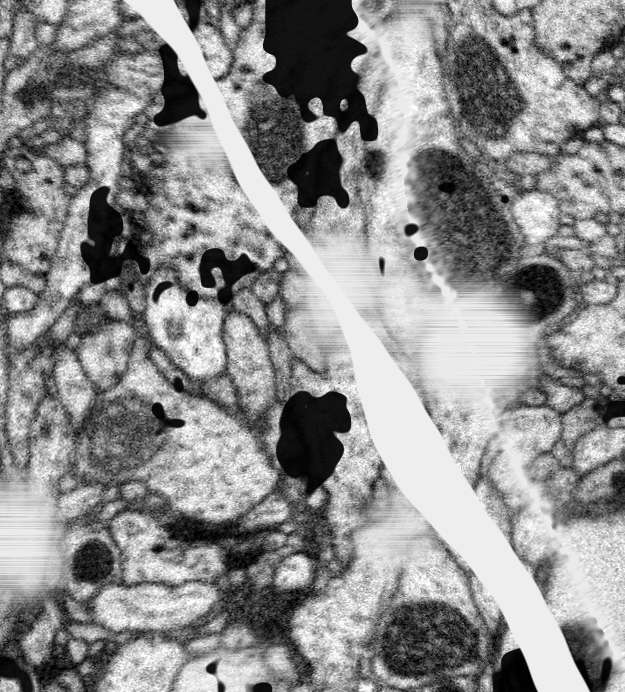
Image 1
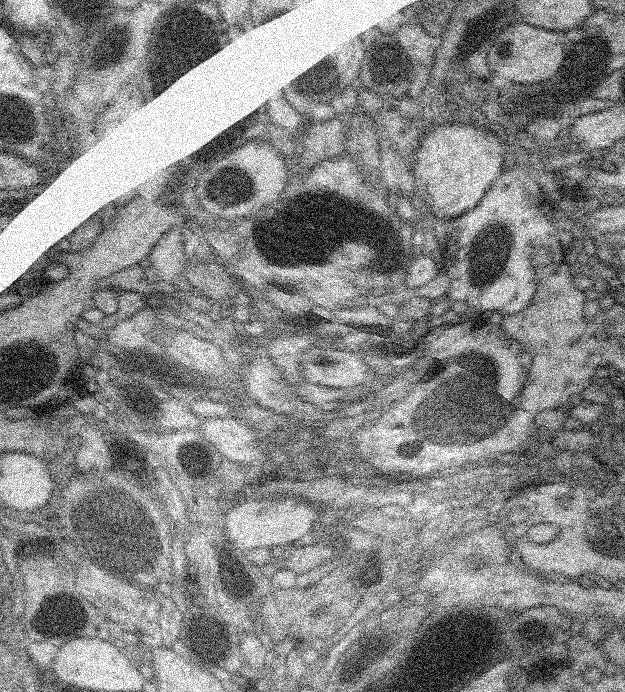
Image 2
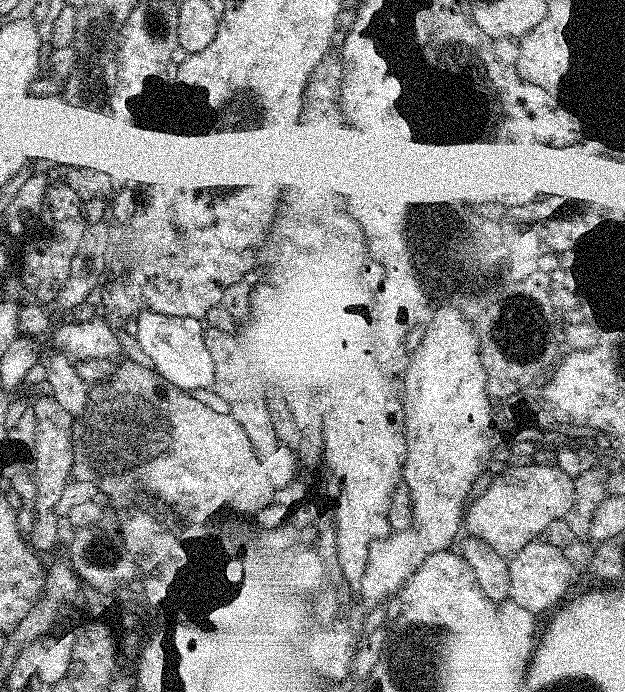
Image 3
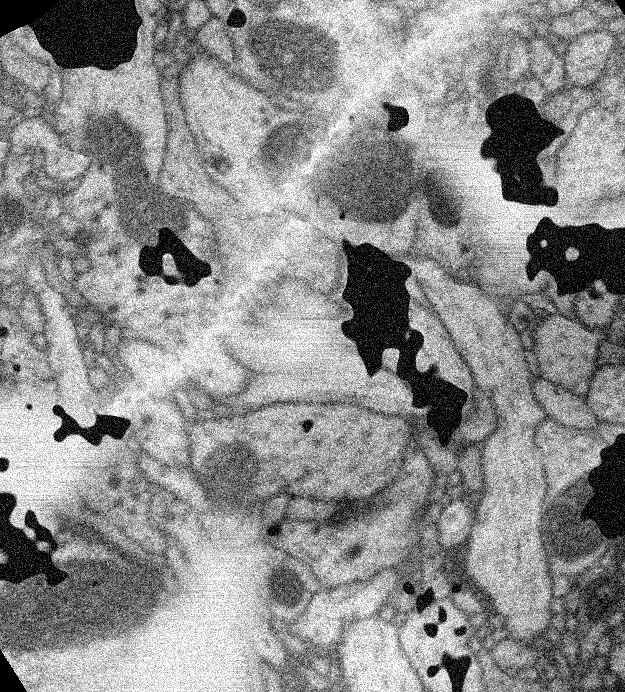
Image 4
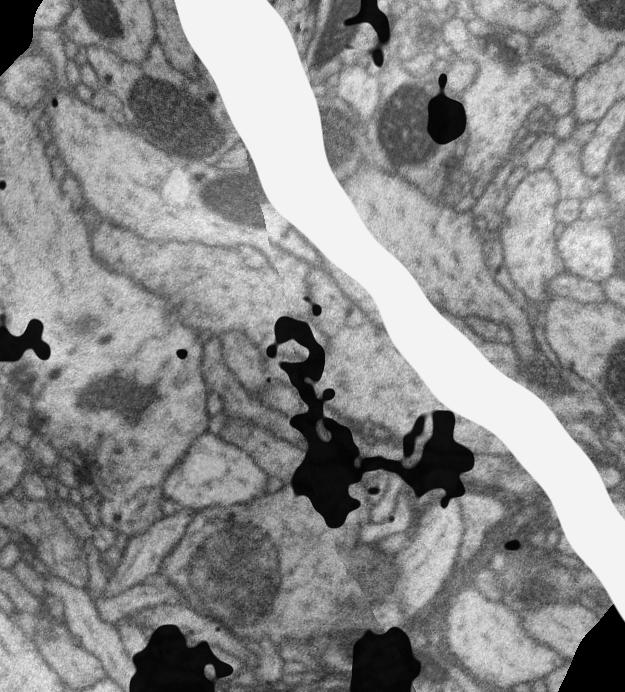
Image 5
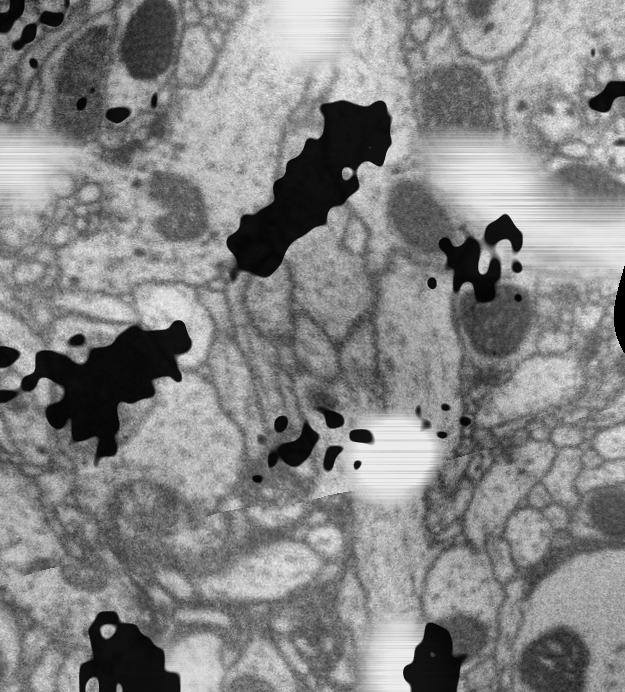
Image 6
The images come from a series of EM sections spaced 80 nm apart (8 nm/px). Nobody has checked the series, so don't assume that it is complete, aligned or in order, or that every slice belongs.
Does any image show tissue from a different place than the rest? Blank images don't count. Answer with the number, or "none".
2

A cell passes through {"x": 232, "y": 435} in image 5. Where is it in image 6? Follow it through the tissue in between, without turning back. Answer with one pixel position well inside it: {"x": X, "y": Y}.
{"x": 231, "y": 375}

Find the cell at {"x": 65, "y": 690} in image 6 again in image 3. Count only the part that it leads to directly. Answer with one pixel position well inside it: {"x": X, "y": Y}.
{"x": 51, "y": 660}

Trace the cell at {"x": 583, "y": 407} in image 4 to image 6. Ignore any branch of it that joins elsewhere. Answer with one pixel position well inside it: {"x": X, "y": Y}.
{"x": 504, "y": 568}

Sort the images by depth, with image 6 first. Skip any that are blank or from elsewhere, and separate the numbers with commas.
6, 5, 3, 1, 4

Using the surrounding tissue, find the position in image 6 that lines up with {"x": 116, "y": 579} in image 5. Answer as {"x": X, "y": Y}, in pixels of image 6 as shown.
{"x": 24, "y": 284}

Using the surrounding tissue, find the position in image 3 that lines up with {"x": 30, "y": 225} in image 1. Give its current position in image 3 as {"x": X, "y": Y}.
{"x": 47, "y": 253}

